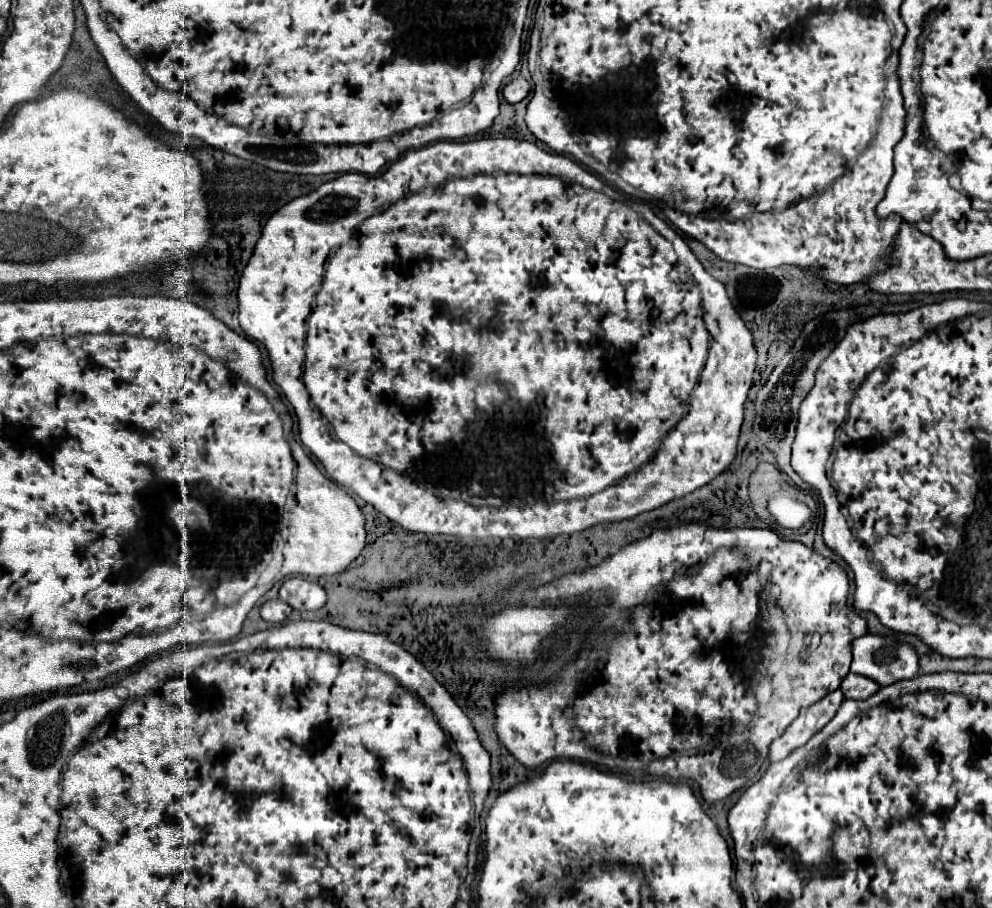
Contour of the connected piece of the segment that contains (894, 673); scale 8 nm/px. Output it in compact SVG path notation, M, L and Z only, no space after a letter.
M864 634L852 646L852 672L888 686L918 674L918 656L912 646L884 636Z

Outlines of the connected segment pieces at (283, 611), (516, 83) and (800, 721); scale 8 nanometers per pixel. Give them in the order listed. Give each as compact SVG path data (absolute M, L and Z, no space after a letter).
M270 600L270 602L262 604L260 614L262 614L262 618L266 622L280 624L280 622L284 622L292 614L292 608L286 602L282 602L282 600Z
M522 76L510 80L510 82L504 86L504 90L502 90L506 102L510 102L510 104L522 102L522 100L528 96L528 92L530 92L530 86L528 86L528 82L526 82Z
M834 690L826 698L818 700L814 706L806 706L806 710L802 710L802 714L798 714L798 718L786 728L786 732L772 742L768 756L770 762L782 760L792 750L806 744L818 730L822 730L834 718L842 700L844 700L842 690Z

